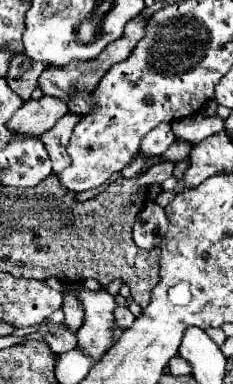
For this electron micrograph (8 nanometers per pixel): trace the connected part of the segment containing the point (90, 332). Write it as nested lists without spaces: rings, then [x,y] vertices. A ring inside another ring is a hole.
[[[82,288],[80,300],[86,312],[86,318],[82,322],[82,328],[78,330],[78,346],[84,346],[92,358],[100,360],[102,354],[110,348],[114,342],[114,332],[112,332],[112,310],[116,306],[114,298],[100,290],[100,292],[90,292]]]

